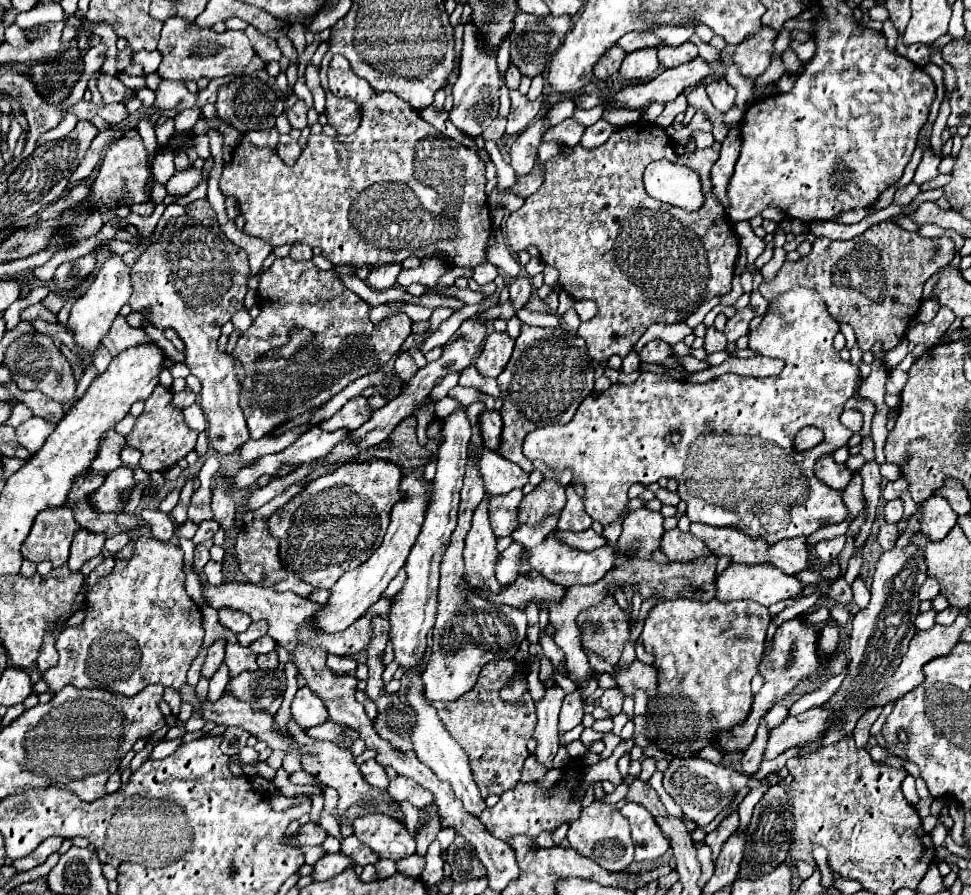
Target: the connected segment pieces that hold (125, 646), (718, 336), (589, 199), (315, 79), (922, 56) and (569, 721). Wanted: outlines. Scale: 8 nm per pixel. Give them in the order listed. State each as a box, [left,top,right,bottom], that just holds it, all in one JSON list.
[[43,537,203,695],[703,327,727,353],[505,121,739,361],[305,61,326,115],[895,39,931,67],[559,689,583,735]]

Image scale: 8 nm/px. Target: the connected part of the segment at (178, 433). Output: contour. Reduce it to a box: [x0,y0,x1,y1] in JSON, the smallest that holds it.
[129,385,197,473]

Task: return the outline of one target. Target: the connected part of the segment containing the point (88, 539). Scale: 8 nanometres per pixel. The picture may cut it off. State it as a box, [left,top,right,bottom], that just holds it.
[67,529,105,569]

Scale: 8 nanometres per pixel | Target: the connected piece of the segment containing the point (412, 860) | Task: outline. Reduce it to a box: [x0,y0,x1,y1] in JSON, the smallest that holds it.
[397,855,425,877]

